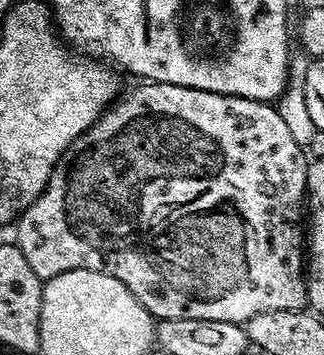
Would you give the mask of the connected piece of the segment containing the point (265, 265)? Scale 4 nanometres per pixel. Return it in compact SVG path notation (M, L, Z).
M153 82L139 83L139 88L134 88L130 93L123 95L121 99L110 105L103 112L102 117L89 128L80 138L76 138L70 143L62 157L58 159L58 164L54 167L54 172L50 175L50 181L46 183L46 188L38 195L36 202L22 211L21 216L16 221L18 237L16 243L18 249L24 254L24 259L28 261L28 266L32 266L33 272L44 282L56 278L65 272L72 270L92 270L93 272L103 272L128 286L128 290L134 297L149 310L155 321L171 320L172 318L196 318L197 320L211 320L212 322L232 322L233 324L245 325L246 321L256 318L256 314L265 312L275 312L276 310L288 310L296 312L305 309L308 304L306 295L307 273L304 271L304 201L307 199L306 190L306 170L308 167L308 156L304 148L297 144L292 138L291 131L288 130L287 123L280 118L277 107L273 103L265 100L253 100L252 98L240 98L239 96L229 96L228 94L216 94L208 90L196 90L188 86L176 86L175 84L156 84Z

